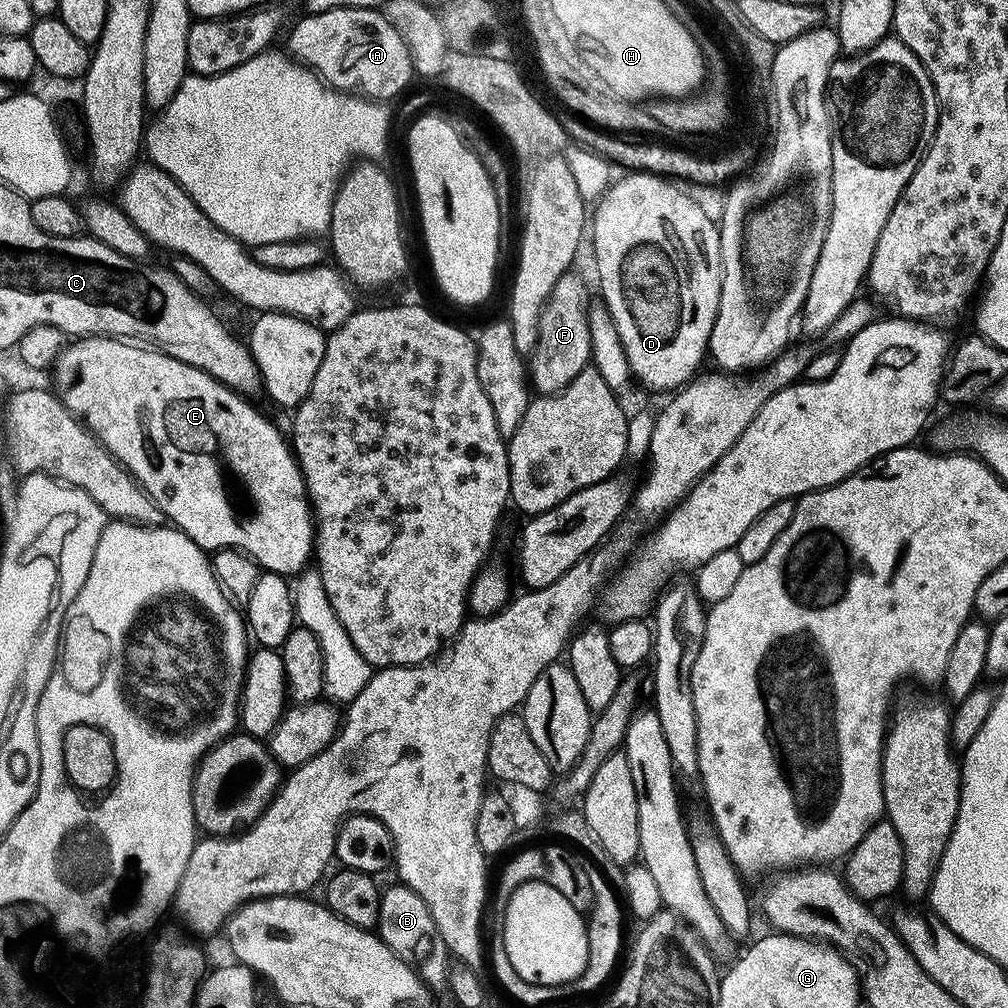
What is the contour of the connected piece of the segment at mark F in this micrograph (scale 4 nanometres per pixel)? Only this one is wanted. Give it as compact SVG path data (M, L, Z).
M569 270L560 276L550 298L544 304L539 318L539 338L528 362L530 382L537 393L549 394L560 391L591 363L588 292L589 287L580 275Z

